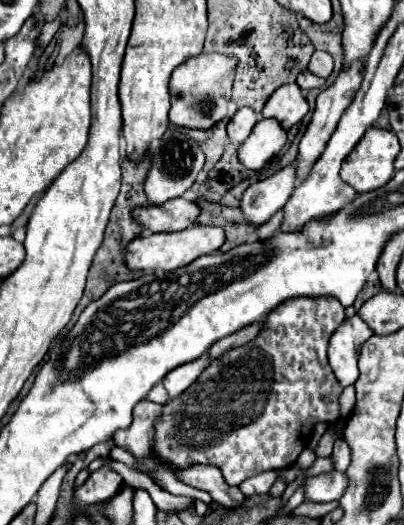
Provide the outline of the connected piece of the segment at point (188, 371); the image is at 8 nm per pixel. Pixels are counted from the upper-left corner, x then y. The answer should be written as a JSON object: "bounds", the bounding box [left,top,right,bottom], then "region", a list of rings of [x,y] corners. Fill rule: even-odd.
{"bounds":[162,353,210,397],"region":[[[204,353],[204,357],[198,357],[196,361],[190,361],[188,365],[180,365],[180,369],[172,369],[172,373],[168,373],[168,377],[164,377],[162,381],[168,395],[176,397],[182,391],[186,391],[198,379],[198,375],[206,369],[208,363],[210,363],[210,353]]]}

